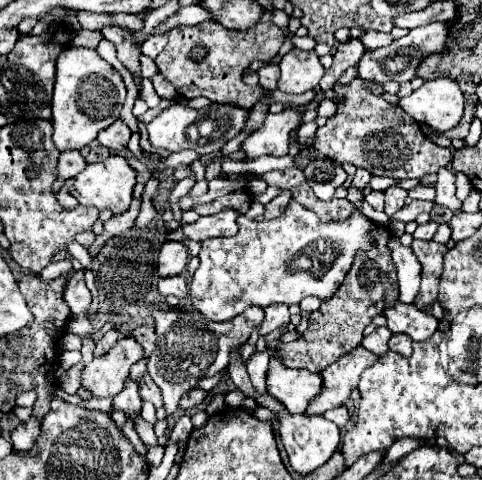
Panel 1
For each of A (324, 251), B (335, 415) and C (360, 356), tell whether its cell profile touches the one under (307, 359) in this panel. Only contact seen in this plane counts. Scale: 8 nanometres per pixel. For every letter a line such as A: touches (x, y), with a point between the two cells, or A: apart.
A: touches (352, 262)
B: apart
C: touches (339, 358)

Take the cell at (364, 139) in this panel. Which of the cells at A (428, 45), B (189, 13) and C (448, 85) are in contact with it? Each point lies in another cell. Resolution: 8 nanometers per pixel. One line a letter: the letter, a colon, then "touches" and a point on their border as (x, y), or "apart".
A: touches (371, 80)
B: apart
C: touches (409, 114)

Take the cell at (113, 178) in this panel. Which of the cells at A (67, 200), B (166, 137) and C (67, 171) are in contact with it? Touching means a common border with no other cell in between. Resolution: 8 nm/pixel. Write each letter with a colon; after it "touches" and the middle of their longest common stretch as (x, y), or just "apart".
A: touches (71, 193)
B: apart
C: touches (81, 171)

